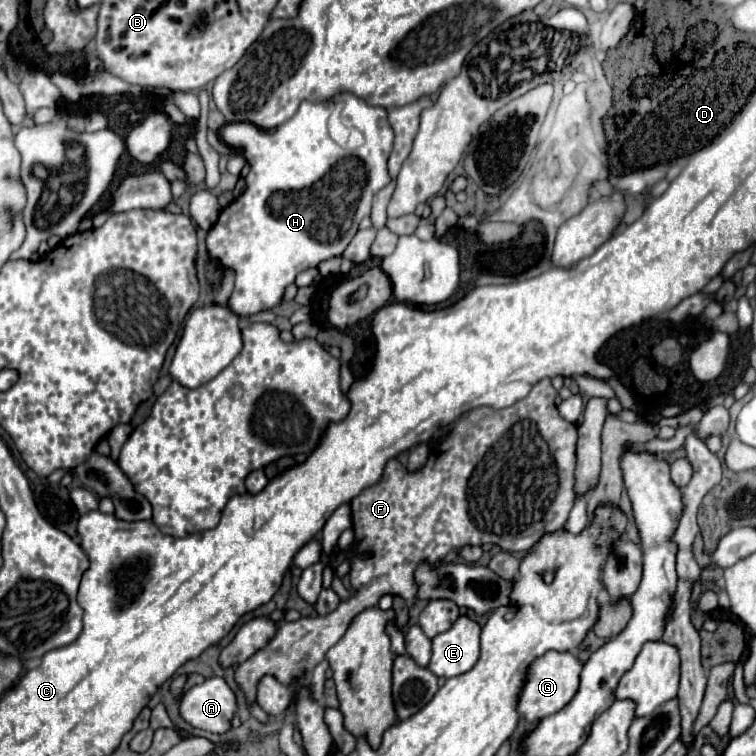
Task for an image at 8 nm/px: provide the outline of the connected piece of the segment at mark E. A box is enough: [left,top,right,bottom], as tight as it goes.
[427,616,481,678]

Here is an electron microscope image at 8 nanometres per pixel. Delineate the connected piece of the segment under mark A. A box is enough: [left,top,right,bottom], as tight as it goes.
[179,678,237,734]

